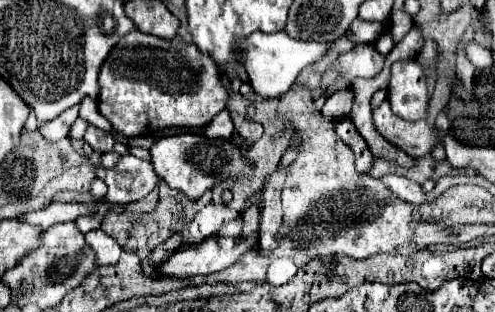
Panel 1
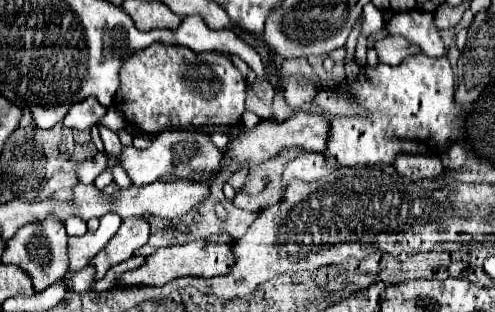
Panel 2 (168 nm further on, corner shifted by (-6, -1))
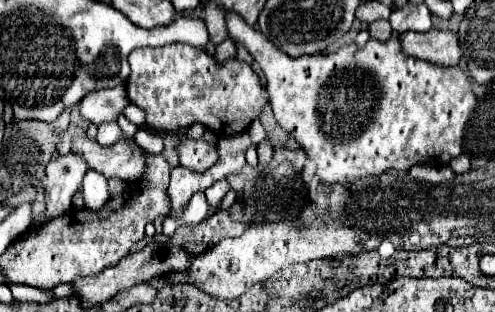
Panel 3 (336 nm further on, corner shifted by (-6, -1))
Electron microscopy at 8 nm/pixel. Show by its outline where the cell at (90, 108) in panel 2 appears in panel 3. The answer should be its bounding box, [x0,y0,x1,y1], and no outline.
[80,84,130,124]

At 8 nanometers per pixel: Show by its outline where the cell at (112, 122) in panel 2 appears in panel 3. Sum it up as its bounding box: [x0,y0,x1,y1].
[124,104,146,126]

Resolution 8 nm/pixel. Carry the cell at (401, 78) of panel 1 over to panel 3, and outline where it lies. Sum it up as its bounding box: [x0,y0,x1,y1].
[226,12,476,184]

